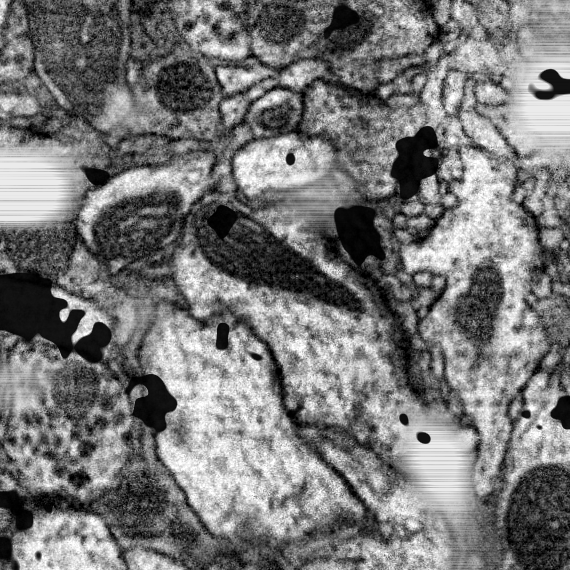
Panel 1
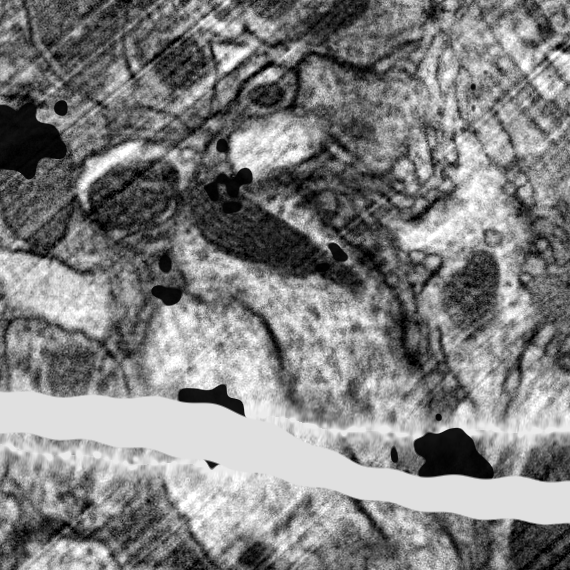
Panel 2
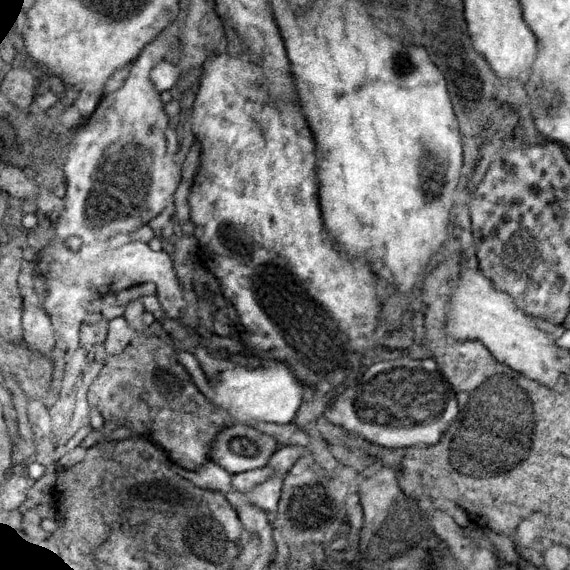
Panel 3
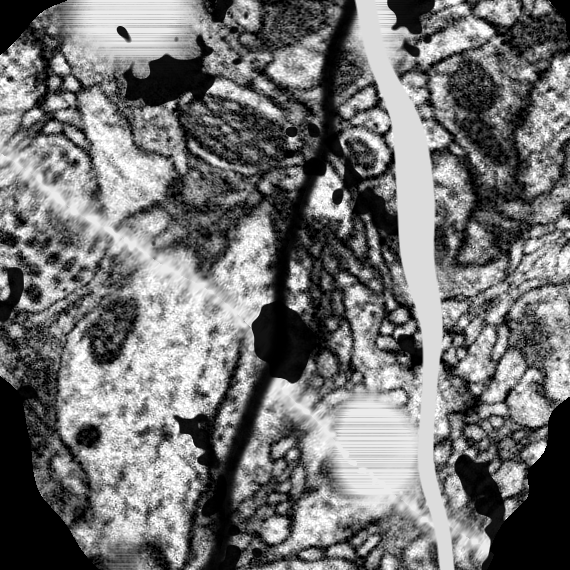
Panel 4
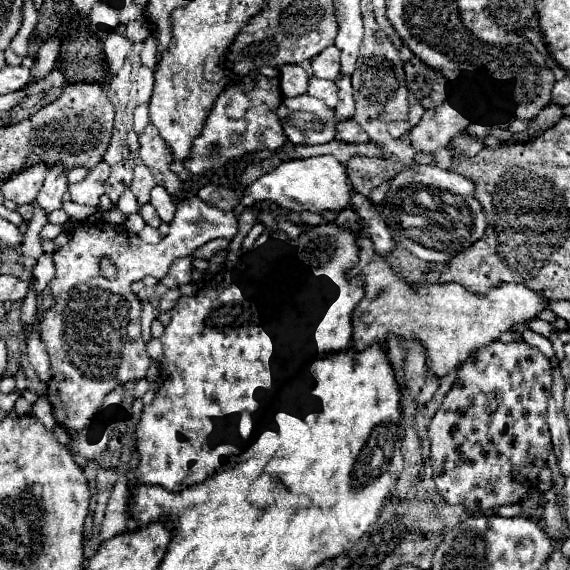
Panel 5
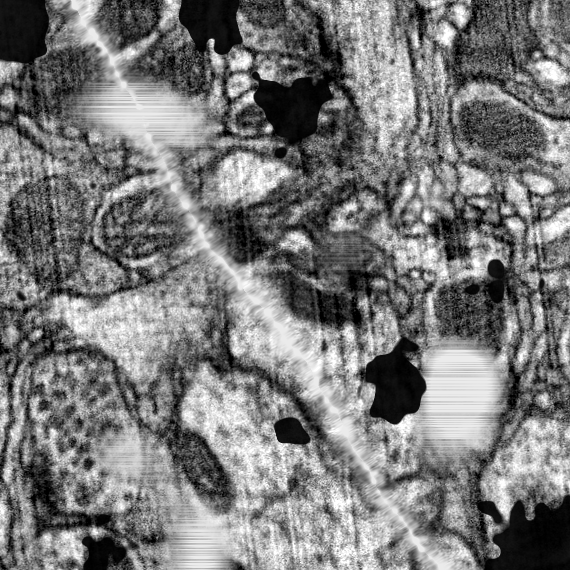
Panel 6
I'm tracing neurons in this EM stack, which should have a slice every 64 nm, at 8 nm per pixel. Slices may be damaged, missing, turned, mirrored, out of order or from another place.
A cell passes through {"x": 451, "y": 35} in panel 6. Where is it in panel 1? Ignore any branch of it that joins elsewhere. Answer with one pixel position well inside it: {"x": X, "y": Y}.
{"x": 489, "y": 93}

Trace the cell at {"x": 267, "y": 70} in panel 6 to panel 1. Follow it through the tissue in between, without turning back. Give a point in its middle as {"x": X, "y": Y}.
{"x": 298, "y": 77}

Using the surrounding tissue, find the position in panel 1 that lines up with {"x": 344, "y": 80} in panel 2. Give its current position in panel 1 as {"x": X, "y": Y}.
{"x": 348, "y": 106}

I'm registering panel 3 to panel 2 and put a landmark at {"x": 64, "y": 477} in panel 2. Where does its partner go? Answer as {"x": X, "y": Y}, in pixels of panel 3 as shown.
{"x": 555, "y": 203}

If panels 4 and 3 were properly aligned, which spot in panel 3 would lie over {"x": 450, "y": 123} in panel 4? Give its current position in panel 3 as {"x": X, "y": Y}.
{"x": 209, "y": 498}

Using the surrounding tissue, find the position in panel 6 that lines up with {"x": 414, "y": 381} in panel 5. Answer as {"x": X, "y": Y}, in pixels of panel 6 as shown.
{"x": 160, "y": 389}

